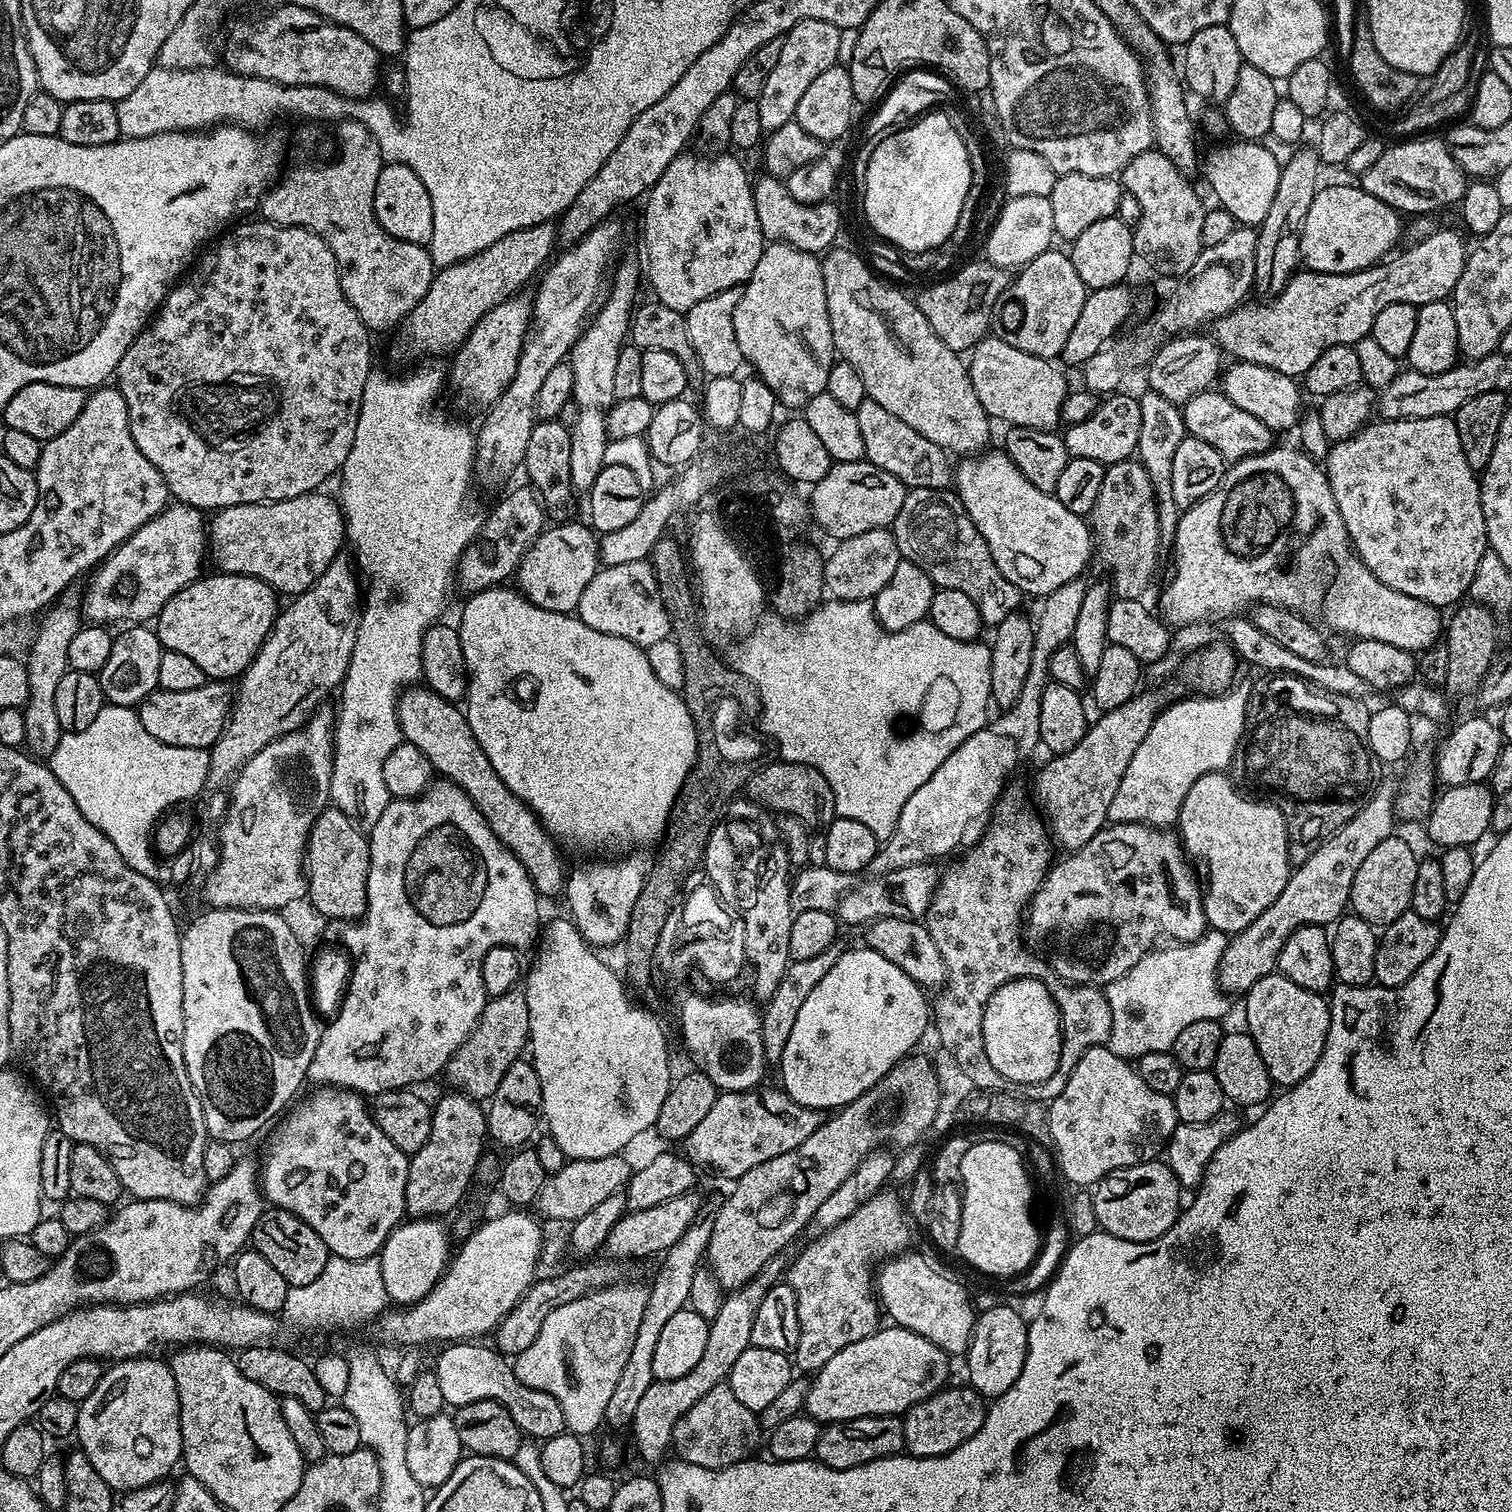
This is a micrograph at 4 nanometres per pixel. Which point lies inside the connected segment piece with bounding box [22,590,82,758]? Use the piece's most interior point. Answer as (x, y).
(47, 661)

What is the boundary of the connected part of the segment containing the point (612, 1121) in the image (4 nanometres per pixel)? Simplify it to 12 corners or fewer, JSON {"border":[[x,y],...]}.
{"border":[[571,919],[523,977],[547,1135],[623,1153],[674,1083],[659,1018]]}

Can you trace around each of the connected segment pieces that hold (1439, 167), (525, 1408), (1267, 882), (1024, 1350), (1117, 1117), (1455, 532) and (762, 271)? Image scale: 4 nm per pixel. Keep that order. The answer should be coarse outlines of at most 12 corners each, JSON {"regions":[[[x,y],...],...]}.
{"regions":[[[1389,143],[1359,188],[1401,214],[1459,205],[1469,177],[1447,143]],[[482,1342],[447,1345],[434,1365],[445,1405],[494,1400],[521,1433],[566,1430],[561,1404],[522,1385]],[[1224,772],[1182,802],[1213,932],[1246,930],[1286,887],[1284,815]],[[1003,1302],[976,1317],[967,1383],[985,1398],[1018,1382],[1029,1323]],[[1107,1046],[1046,1109],[1059,1175],[1095,1186],[1157,1159],[1178,1123]],[[1452,416],[1329,447],[1356,555],[1441,610],[1489,551]],[[769,243],[734,309],[796,410],[836,356],[819,255]]]}

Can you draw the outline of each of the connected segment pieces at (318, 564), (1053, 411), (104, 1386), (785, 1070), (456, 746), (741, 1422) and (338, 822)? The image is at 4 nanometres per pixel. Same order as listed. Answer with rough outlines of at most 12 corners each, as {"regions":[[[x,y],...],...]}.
{"regions":[[[327,491],[219,509],[210,560],[295,598],[346,544]],[[989,334],[967,366],[993,421],[1061,427],[1053,361]],[[156,1359],[105,1367],[74,1440],[120,1494],[184,1455]],[[841,951],[802,1002],[783,1091],[839,1110],[929,1031],[925,989]],[[401,692],[400,733],[459,785],[541,897],[565,891],[557,843],[498,778],[453,701]],[[727,1383],[674,1426],[679,1459],[729,1468],[762,1444],[757,1413]],[[340,808],[316,819],[306,896],[329,921],[368,909],[370,846]]]}

